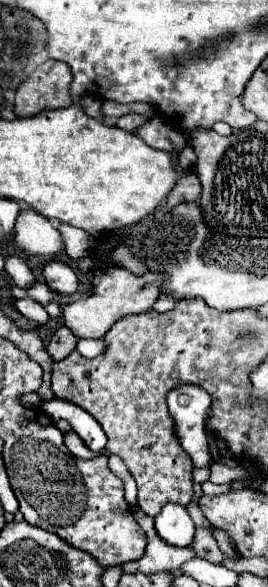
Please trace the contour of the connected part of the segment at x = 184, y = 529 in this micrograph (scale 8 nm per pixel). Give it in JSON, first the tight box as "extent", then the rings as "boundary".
{"extent":[154,504,194,546],"boundary":[[[166,504],[162,512],[154,518],[156,532],[162,540],[172,546],[190,546],[194,542],[194,522],[190,518],[188,506],[182,504]]]}

